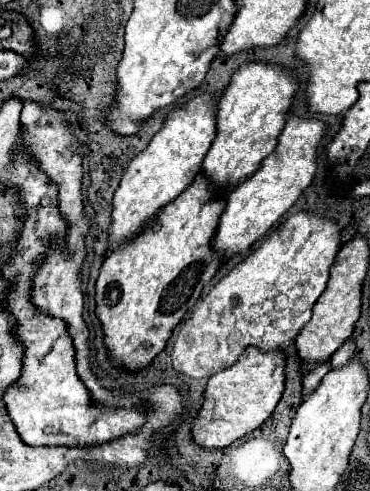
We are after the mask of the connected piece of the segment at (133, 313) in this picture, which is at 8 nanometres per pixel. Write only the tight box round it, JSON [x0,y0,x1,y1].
[95,175,221,371]

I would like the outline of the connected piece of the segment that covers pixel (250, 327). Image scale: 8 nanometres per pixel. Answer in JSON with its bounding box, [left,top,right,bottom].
[171,211,341,379]

